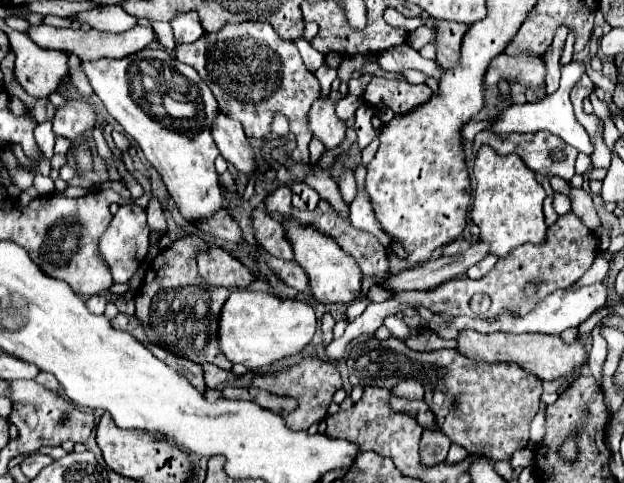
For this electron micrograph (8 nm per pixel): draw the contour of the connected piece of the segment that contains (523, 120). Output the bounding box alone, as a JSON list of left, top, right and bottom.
[489,62,593,156]

